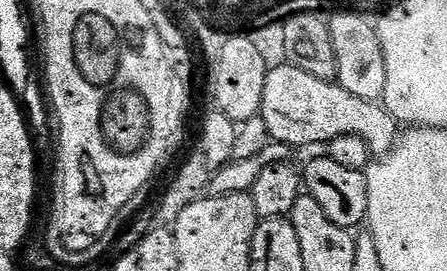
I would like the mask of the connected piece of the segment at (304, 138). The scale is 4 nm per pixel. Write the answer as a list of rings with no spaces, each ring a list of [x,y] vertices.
[[[282,64],[273,66],[263,84],[263,104],[260,118],[274,143],[290,148],[328,144],[335,136],[359,136],[367,144],[370,155],[389,154],[397,142],[399,123],[381,102],[359,100],[336,81],[318,80],[303,68]]]

